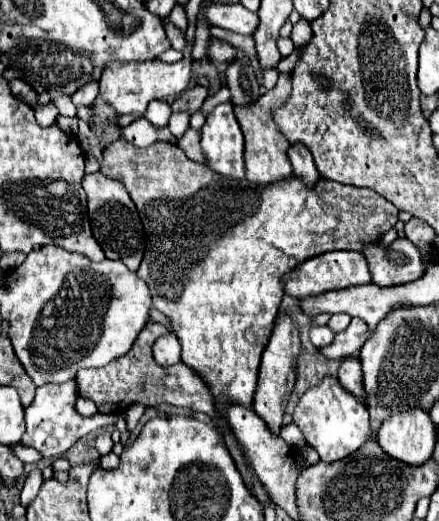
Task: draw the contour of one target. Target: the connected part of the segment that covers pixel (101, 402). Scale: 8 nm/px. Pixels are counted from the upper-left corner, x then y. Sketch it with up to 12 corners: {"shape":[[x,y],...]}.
{"shape":[[151,321],[129,353],[81,369],[81,397],[99,413],[169,403],[207,413],[215,401],[182,361],[159,367]]}

